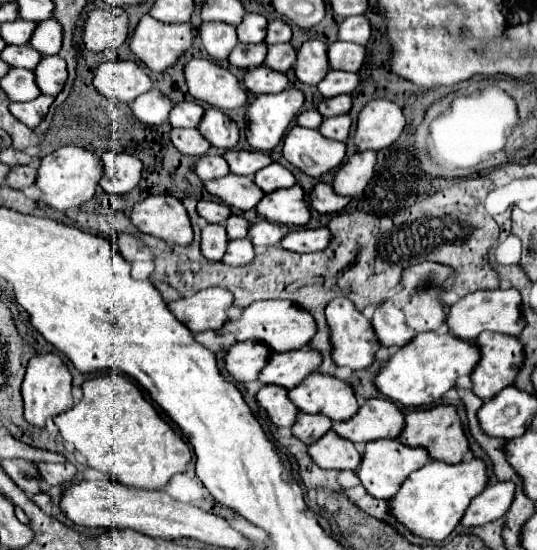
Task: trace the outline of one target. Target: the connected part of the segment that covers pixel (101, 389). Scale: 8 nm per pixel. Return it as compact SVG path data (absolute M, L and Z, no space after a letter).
M98 375L88 379L82 385L84 397L78 405L54 417L54 423L60 429L64 443L72 445L78 453L88 459L88 465L106 471L112 475L112 481L138 487L138 489L162 489L172 475L182 473L190 461L190 449L180 435L176 435L174 427L166 423L156 409L142 397L142 391L126 377L126 375Z

